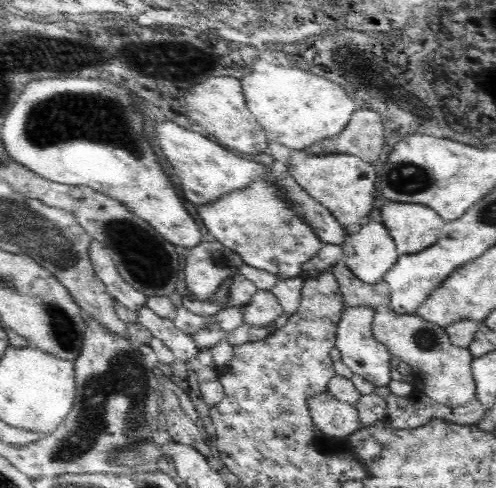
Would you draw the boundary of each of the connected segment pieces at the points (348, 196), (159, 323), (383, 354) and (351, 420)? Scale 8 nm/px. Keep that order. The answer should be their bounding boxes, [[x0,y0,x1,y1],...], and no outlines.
[[266,141,376,233],[136,304,198,363],[335,306,392,386],[308,391,362,437]]

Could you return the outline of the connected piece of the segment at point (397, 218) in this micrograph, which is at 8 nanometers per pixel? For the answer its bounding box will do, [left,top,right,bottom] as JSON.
[381,202,445,255]

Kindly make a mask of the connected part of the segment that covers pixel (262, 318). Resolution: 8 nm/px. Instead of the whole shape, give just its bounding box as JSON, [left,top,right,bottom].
[244,288,282,326]

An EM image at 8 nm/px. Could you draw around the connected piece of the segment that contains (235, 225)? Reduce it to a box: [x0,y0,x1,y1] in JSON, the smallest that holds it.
[195,181,323,279]

